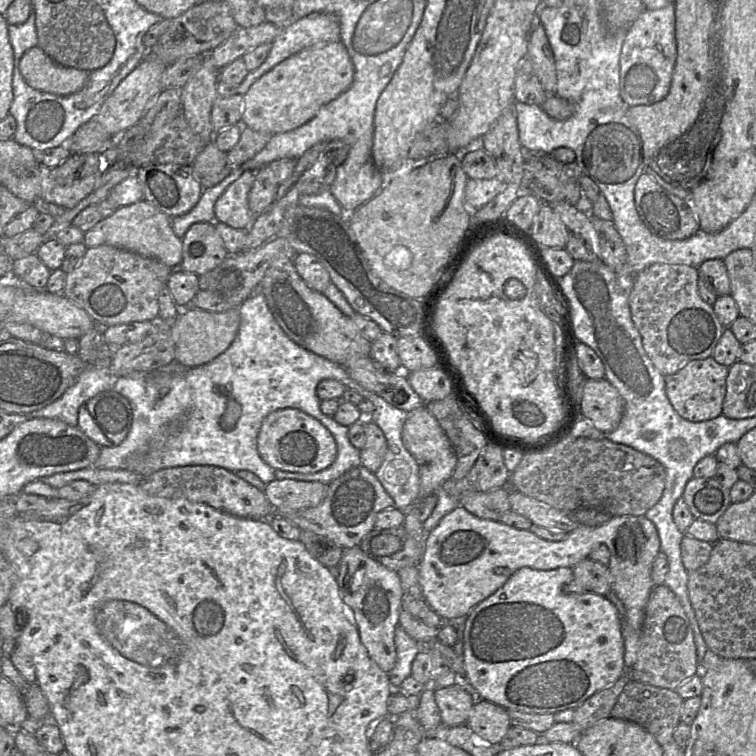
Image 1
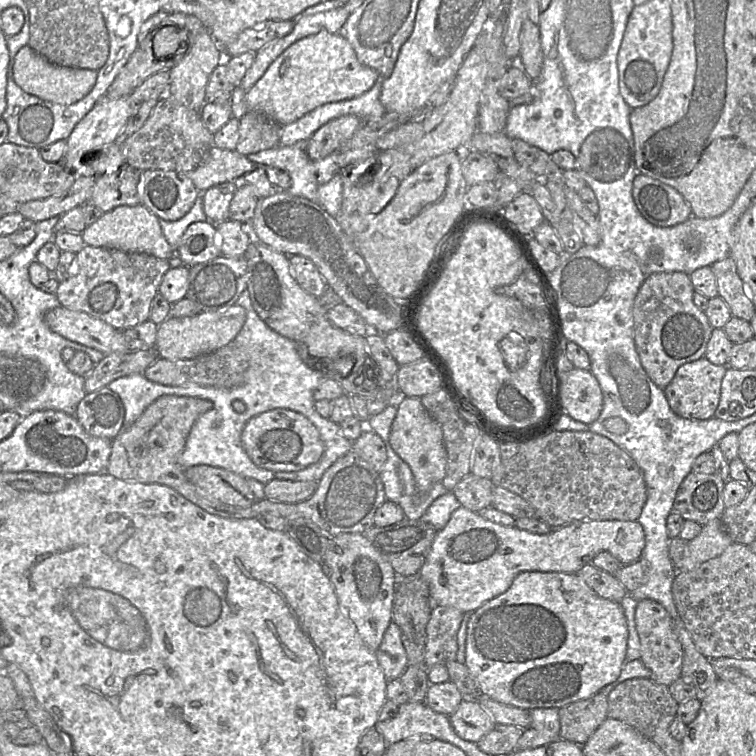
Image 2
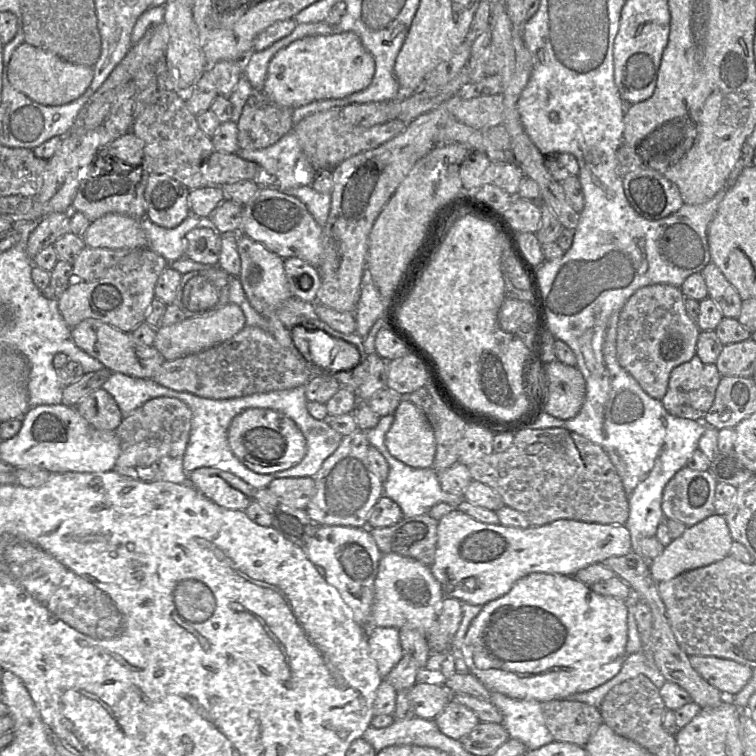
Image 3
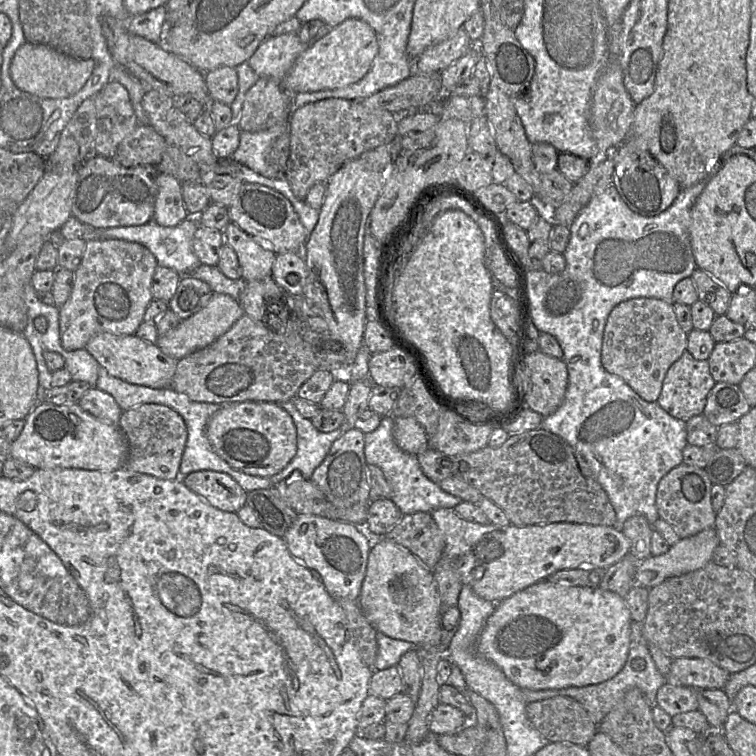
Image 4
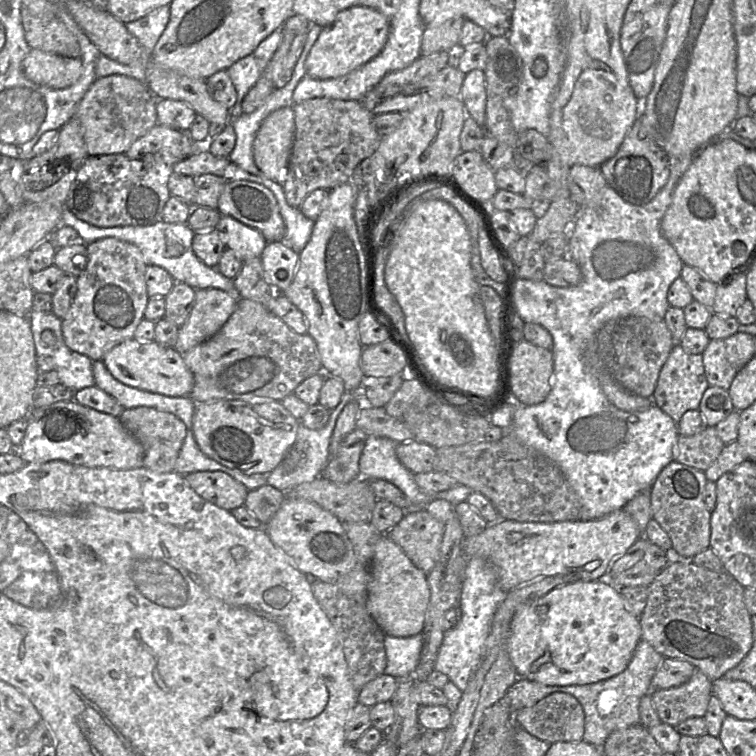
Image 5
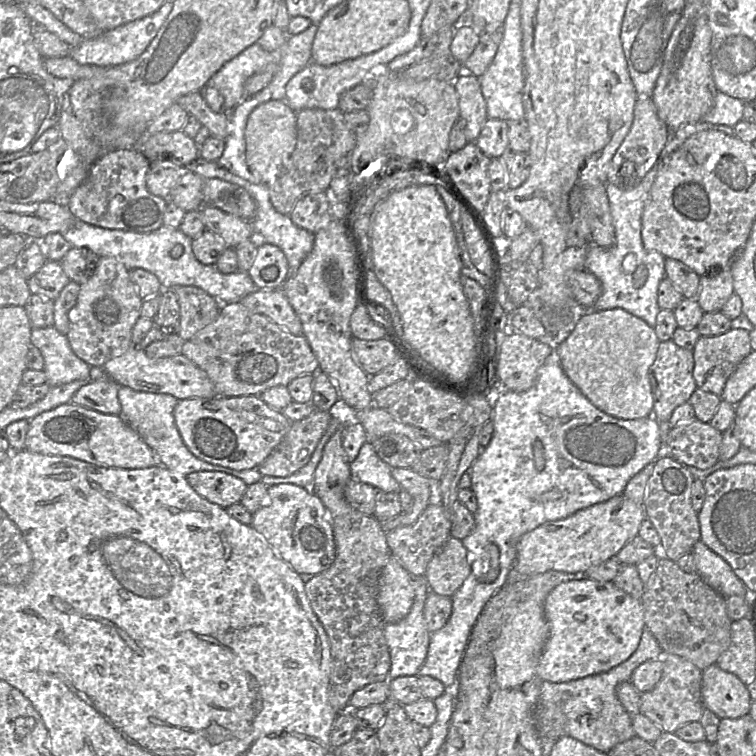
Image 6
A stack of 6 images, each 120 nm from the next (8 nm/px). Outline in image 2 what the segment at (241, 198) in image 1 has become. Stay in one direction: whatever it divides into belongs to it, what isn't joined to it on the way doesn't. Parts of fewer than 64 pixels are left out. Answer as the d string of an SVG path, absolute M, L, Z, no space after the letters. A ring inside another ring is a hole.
M224 182L201 192L207 219L214 224L229 219L230 202L240 182Z

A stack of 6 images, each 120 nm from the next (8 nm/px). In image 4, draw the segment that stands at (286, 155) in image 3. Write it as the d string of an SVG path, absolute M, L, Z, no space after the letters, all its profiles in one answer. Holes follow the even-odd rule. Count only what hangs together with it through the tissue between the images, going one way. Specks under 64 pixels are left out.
M277 124L257 132L240 131L239 146L231 160L247 166L267 178L283 177L281 171L267 161L273 142L288 130L288 124Z

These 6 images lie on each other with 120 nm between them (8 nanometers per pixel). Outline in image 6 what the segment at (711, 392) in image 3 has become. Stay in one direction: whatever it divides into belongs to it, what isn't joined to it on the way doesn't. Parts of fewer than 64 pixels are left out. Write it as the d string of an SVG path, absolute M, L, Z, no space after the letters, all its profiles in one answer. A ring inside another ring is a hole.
M673 340L659 343L656 358L649 369L649 380L654 400L652 416L660 423L669 423L675 408L688 402L697 389L693 368L694 357L691 350L679 347Z

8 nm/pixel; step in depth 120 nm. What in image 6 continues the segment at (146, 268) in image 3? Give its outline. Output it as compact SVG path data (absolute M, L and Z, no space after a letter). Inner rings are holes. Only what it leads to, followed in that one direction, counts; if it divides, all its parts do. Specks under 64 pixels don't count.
M111 256L99 257L92 275L82 284L77 303L70 311L70 328L67 339L74 353L91 367L101 367L113 357L132 347L132 330L141 317L143 298L130 278L130 270Z

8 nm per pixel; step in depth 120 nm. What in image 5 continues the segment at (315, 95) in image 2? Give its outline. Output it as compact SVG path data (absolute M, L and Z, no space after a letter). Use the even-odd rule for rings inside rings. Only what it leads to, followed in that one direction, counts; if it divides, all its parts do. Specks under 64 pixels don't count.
M361 5L340 11L334 21L323 27L306 61L306 75L319 80L344 76L370 61L384 48L390 25L381 12Z

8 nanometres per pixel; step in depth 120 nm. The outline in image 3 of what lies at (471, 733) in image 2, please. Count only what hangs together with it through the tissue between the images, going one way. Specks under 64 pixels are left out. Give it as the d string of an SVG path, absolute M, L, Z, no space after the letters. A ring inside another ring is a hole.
M453 701L434 720L444 735L455 740L460 740L480 723L472 710Z

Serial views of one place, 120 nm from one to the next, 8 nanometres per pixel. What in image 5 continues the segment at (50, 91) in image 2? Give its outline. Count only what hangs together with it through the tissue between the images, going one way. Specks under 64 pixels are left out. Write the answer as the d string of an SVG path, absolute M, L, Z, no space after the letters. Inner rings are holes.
M31 49L22 62L24 75L30 81L53 89L74 84L83 72L80 58L68 58Z

